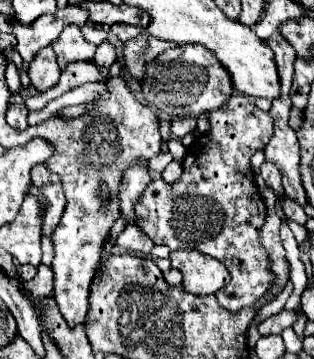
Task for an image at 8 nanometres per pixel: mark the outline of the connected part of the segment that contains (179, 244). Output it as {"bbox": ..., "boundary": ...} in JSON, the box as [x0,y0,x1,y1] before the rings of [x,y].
{"bbox":[135,94,275,312],"boundary":[[[235,94],[229,98],[227,104],[223,104],[219,110],[213,110],[209,114],[209,122],[211,122],[211,130],[195,138],[193,146],[187,148],[181,178],[173,184],[163,182],[163,178],[153,178],[149,182],[141,200],[135,204],[135,214],[137,214],[135,224],[139,224],[139,228],[155,244],[165,244],[169,250],[197,250],[201,254],[213,256],[219,262],[223,262],[231,274],[231,280],[215,296],[223,308],[227,308],[229,312],[239,312],[241,308],[253,306],[255,302],[271,294],[271,286],[275,284],[275,276],[271,276],[271,268],[267,260],[267,250],[263,248],[263,244],[259,244],[259,234],[265,222],[267,208],[263,204],[263,198],[259,194],[249,164],[253,152],[257,148],[263,148],[271,138],[273,118],[269,112],[259,110],[253,104],[253,100],[249,100],[247,96]]]}

